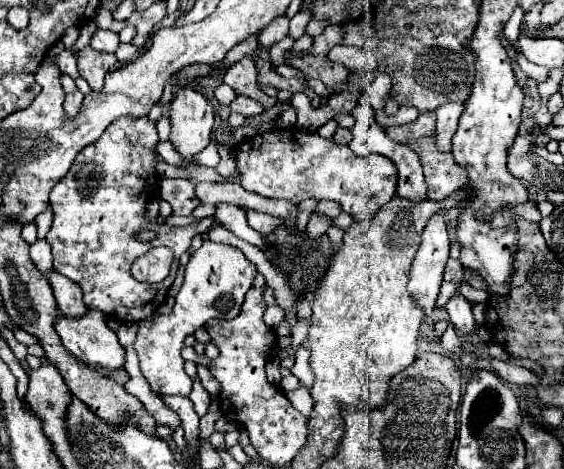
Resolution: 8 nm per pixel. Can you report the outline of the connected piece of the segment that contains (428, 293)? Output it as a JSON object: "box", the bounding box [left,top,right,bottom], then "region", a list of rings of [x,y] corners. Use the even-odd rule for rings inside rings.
{"box":[408,212,450,316],"region":[[[442,212],[432,214],[428,220],[422,242],[416,252],[416,258],[412,262],[410,270],[410,282],[408,288],[418,300],[418,304],[424,308],[424,314],[430,316],[436,304],[436,296],[440,294],[442,284],[442,272],[448,260],[450,252],[450,238],[448,238],[448,226]]]}

